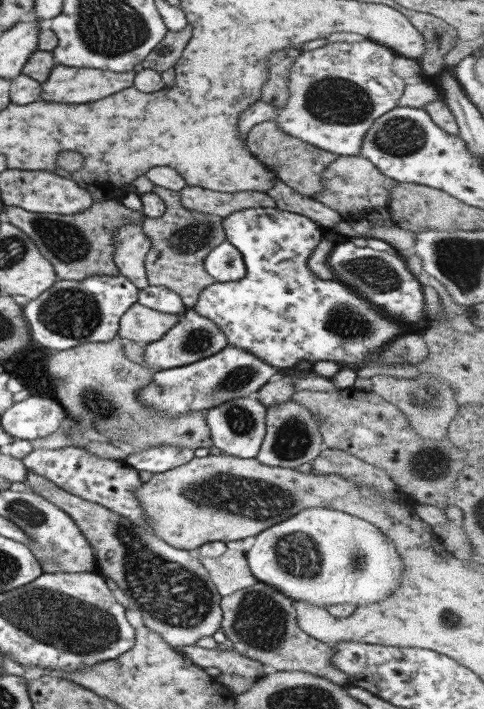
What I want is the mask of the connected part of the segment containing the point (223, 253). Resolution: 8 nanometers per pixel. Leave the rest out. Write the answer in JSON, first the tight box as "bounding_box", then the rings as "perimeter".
{"bounding_box":[202,240,246,283],"perimeter":[[[225,240],[203,258],[202,266],[214,283],[237,282],[246,274],[241,254]]]}

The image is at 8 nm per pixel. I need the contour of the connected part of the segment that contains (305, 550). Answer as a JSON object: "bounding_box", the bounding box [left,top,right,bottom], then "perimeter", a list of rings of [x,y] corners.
{"bounding_box":[245,507,403,609],"perimeter":[[[311,507],[303,510],[299,510],[297,514],[289,516],[286,520],[278,522],[273,526],[269,526],[265,530],[255,535],[255,540],[250,550],[245,552],[247,566],[249,566],[250,573],[257,581],[263,582],[263,584],[269,585],[273,590],[284,593],[287,598],[291,598],[297,602],[309,602],[311,606],[319,606],[319,608],[325,609],[325,606],[329,604],[351,604],[355,607],[361,606],[361,604],[375,604],[375,602],[381,602],[385,598],[389,598],[401,584],[401,576],[403,576],[403,562],[399,558],[399,553],[395,551],[393,543],[389,539],[381,534],[375,526],[367,521],[363,521],[359,518],[338,512],[338,510],[331,510],[329,507]]]}

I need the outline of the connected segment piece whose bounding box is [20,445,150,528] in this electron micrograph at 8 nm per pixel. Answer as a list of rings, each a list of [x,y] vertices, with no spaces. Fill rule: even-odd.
[[[71,445],[60,449],[31,449],[31,452],[23,455],[20,461],[29,473],[47,478],[61,490],[66,490],[69,494],[83,498],[83,500],[101,504],[111,513],[131,522],[131,525],[150,528],[147,525],[149,521],[134,492],[135,488],[141,486],[141,480],[137,476],[137,471],[129,465],[123,465],[113,459],[95,457],[85,449]]]

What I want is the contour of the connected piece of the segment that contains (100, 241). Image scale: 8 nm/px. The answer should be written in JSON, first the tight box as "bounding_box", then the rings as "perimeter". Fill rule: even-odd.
{"bounding_box":[2,199,145,283],"perimeter":[[[111,199],[92,202],[89,208],[71,215],[32,213],[16,206],[5,206],[2,212],[5,214],[5,222],[19,228],[30,239],[39,255],[51,264],[57,280],[75,283],[95,275],[116,276],[118,271],[112,260],[112,243],[117,230],[127,224],[142,224],[145,219],[143,213]]]}

